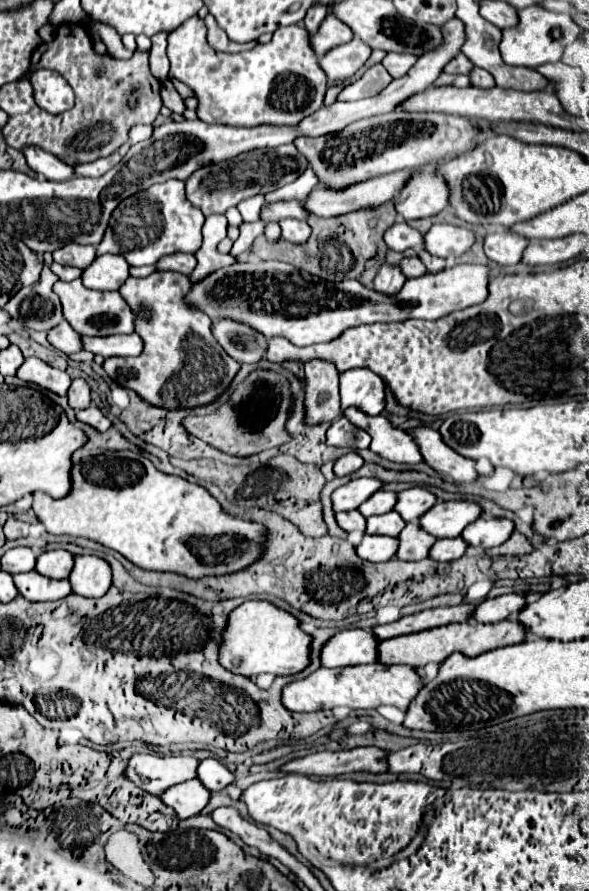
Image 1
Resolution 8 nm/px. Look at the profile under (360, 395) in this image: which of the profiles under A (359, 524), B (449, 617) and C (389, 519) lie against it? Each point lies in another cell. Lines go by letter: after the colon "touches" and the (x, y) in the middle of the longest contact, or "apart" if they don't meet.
A: apart
B: apart
C: apart

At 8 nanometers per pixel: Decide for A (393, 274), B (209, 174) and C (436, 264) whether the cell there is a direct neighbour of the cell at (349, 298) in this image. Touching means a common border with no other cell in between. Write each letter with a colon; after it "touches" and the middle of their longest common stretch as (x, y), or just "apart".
A: touches (390, 294)
B: touches (214, 213)
C: touches (438, 270)

